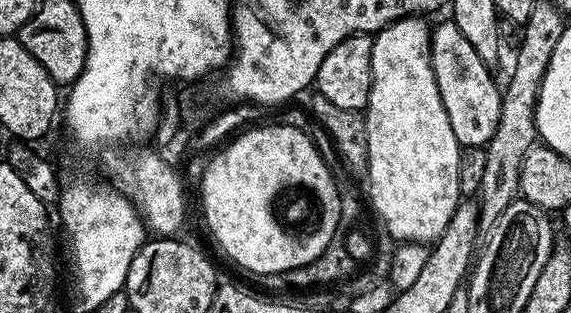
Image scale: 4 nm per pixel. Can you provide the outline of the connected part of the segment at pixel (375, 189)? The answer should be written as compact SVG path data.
M407 16L403 20L398 20L392 24L388 24L387 27L380 30L380 32L374 33L372 42L371 42L371 93L367 99L367 106L365 109L365 119L367 121L367 137L369 138L369 162L367 163L367 174L366 179L371 180L371 204L370 207L373 209L375 207L375 212L377 215L383 219L383 224L387 227L387 232L391 236L396 236L396 241L399 242L410 242L413 244L426 244L430 245L432 242L439 239L439 235L445 230L445 226L449 226L449 218L453 218L456 208L459 207L461 203L461 195L459 196L459 152L461 152L461 146L457 142L457 138L453 134L453 126L449 126L449 114L445 110L445 106L441 102L441 94L439 93L439 87L435 81L435 71L431 65L431 33L432 29L427 28L426 19L420 18L419 16Z

